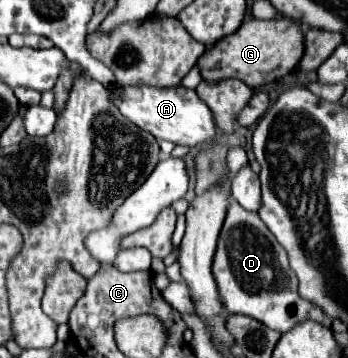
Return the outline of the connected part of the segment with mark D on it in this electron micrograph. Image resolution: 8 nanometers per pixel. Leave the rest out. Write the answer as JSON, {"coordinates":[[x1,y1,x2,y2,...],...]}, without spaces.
{"coordinates":[[231,201,227,209,227,219,223,223,217,253,213,259,213,277,221,289,221,301,225,311,255,317,263,325,287,333,303,321,317,321,331,327,331,319,321,313,315,305,297,295,297,279,287,263,287,253,281,249,277,239,269,233,267,225,257,213,249,213]]}

